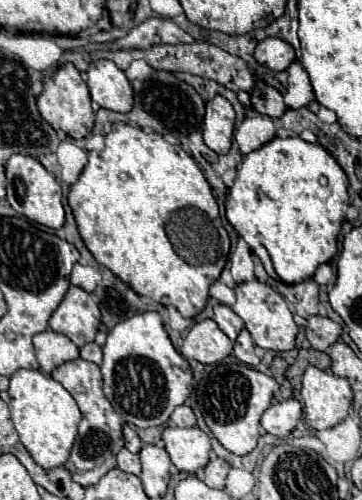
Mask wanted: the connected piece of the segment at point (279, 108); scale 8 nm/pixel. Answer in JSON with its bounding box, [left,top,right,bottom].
[251,83,287,117]

